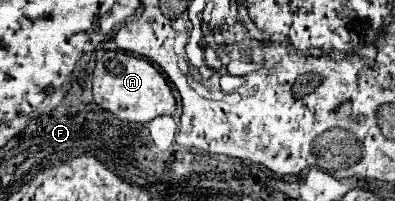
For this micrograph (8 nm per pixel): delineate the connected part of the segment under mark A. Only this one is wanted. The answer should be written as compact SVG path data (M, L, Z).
M104 51L92 73L92 91L96 105L130 123L148 123L158 115L174 115L176 111L176 99L164 75L150 61L124 51Z

